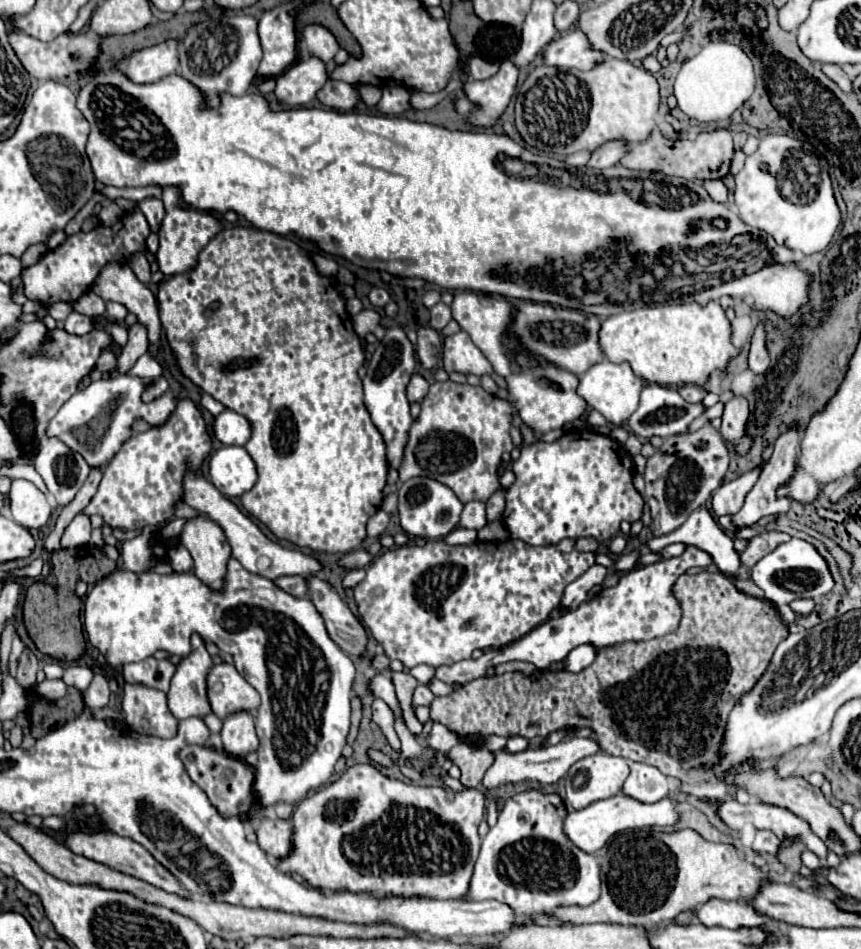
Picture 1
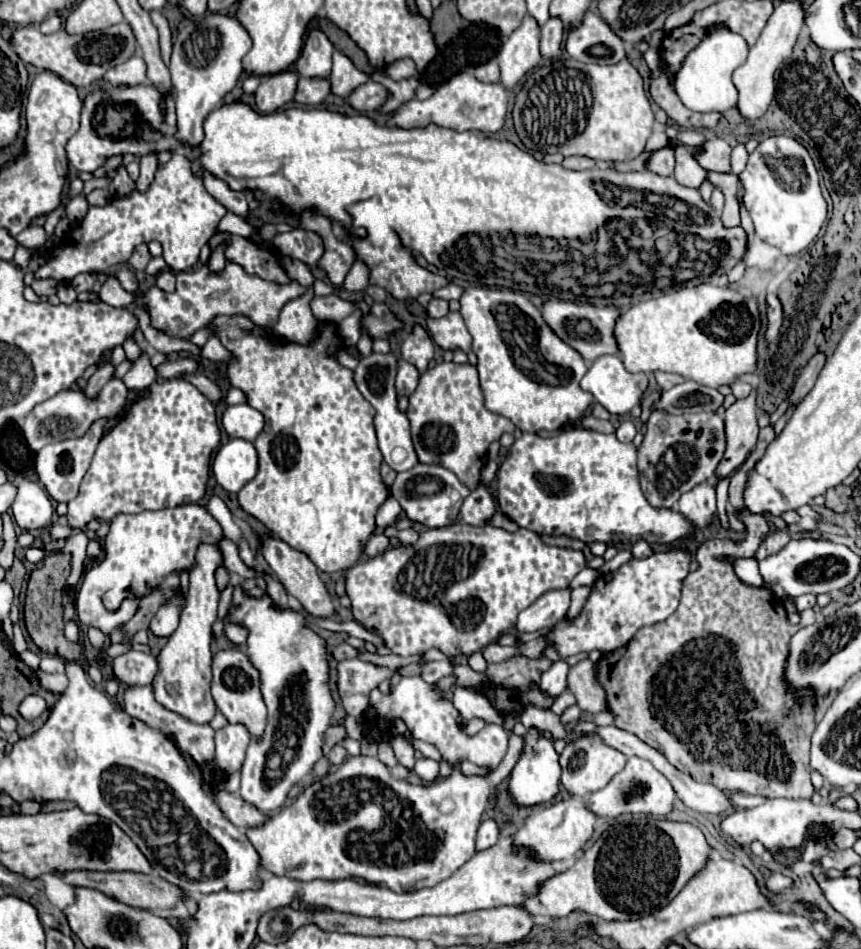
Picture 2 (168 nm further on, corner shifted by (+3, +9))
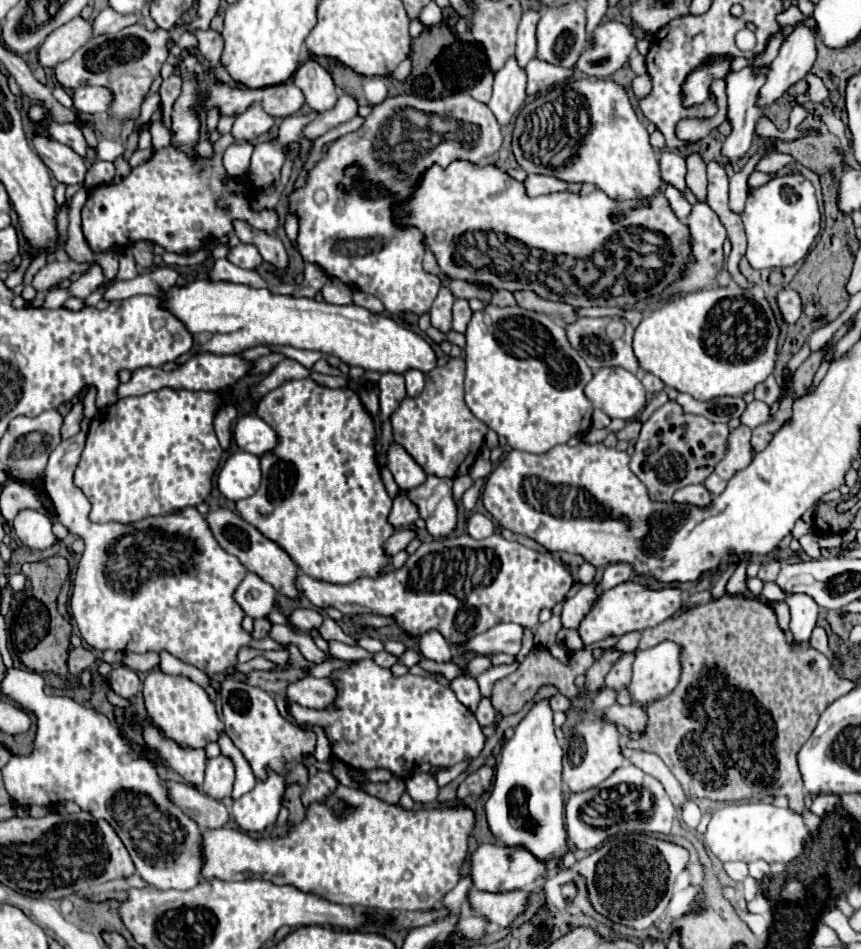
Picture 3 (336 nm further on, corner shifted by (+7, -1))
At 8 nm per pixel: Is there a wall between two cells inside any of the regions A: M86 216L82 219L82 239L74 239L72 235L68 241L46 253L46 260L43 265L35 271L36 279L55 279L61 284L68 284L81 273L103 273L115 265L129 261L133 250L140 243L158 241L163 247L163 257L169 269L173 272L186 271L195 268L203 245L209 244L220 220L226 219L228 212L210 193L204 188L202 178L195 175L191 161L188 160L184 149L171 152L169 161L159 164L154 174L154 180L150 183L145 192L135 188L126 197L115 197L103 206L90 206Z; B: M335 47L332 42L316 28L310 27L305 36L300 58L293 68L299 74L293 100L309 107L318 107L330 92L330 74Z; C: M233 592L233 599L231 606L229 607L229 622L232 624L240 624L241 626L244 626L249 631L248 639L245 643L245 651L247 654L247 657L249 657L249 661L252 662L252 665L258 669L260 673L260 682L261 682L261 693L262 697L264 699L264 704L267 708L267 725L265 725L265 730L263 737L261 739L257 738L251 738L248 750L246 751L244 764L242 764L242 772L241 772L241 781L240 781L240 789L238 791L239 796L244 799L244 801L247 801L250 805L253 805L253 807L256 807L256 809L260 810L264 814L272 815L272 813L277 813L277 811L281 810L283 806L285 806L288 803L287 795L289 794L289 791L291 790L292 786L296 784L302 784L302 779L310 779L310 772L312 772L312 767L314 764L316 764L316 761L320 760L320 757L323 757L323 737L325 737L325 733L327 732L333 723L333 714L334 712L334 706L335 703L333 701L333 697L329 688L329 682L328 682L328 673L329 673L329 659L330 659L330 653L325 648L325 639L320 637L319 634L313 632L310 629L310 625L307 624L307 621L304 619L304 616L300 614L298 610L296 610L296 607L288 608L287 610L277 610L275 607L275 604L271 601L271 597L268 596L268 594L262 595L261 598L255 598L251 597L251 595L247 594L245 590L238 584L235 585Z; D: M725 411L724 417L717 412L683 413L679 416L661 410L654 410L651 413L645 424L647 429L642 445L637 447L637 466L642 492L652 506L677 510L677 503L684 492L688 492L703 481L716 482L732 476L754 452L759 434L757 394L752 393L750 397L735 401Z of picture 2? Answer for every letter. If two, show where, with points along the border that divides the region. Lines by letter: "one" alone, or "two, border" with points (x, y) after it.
A: one
B: two, border (299, 77), (319, 77), (328, 80)
C: one
D: two, border (724, 417), (724, 438), (726, 441), (723, 455), (714, 471), (717, 479)

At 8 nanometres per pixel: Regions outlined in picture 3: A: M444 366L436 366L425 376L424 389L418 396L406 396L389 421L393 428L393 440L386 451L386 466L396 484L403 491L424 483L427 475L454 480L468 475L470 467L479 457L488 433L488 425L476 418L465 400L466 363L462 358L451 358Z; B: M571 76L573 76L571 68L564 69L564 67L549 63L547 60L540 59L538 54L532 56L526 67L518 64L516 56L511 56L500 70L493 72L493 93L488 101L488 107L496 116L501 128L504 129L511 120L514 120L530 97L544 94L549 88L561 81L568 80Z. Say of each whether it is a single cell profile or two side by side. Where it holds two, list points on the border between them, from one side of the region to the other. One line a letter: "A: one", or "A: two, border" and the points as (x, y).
A: two, border (393, 440), (398, 442), (427, 474)
B: two, border (525, 67), (525, 90), (528, 98)

